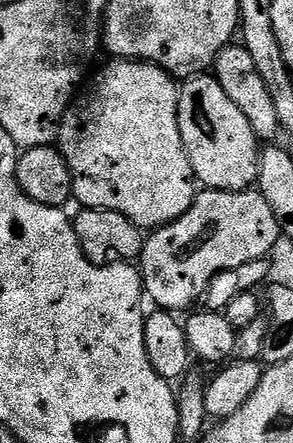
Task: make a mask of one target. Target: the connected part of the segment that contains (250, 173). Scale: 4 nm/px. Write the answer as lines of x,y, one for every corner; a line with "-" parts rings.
201,75
185,80
179,90
178,127
197,182
209,189
221,189
227,193
251,190
260,175
262,145
246,115
242,115
230,95
222,91
215,76

